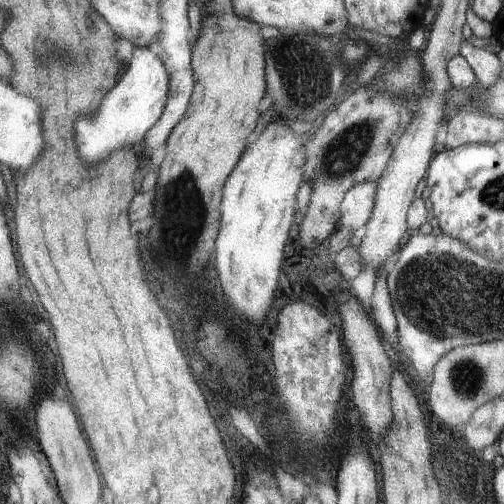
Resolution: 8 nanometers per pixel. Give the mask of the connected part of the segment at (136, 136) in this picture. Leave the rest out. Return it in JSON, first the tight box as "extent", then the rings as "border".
{"extent":[74,47,170,166],"border":[[[136,47],[132,59],[118,80],[118,86],[106,94],[102,106],[98,106],[96,116],[80,116],[74,122],[78,134],[78,152],[80,160],[86,166],[96,166],[100,160],[104,162],[110,154],[122,150],[124,146],[138,147],[145,134],[157,124],[169,100],[170,74],[157,54],[157,49]]]}

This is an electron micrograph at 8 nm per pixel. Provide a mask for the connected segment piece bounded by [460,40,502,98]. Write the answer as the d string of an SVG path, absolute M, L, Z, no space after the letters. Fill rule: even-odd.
M462 40L460 49L462 55L474 70L478 84L484 85L484 90L480 90L480 96L488 96L486 90L489 86L494 86L498 82L498 76L502 74L502 63L498 55L489 52L488 49L481 49L470 44L469 40Z

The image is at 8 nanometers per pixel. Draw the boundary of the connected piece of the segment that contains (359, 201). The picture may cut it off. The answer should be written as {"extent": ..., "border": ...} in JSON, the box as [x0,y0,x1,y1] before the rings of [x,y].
{"extent":[338,180,378,233],"border":[[[364,180],[354,184],[341,202],[341,217],[338,227],[348,226],[360,233],[370,220],[375,203],[378,180]]]}

